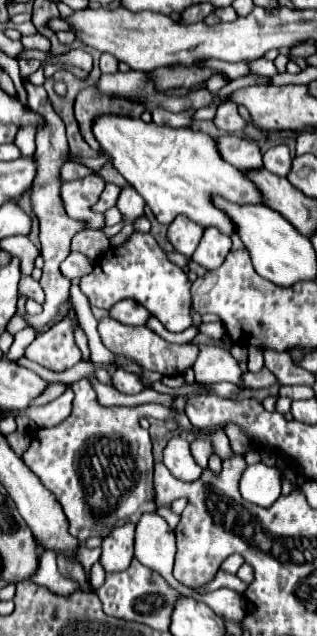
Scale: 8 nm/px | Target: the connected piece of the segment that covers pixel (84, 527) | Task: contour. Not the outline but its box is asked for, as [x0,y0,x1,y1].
[23,378,175,542]

